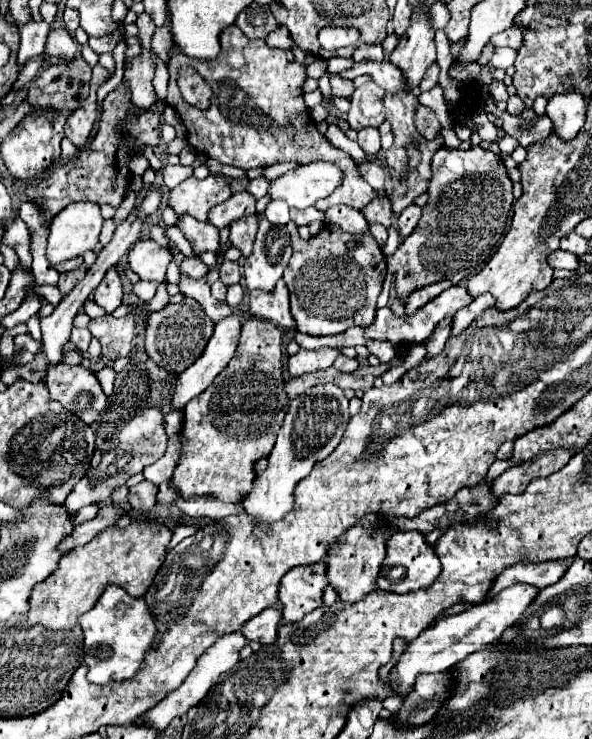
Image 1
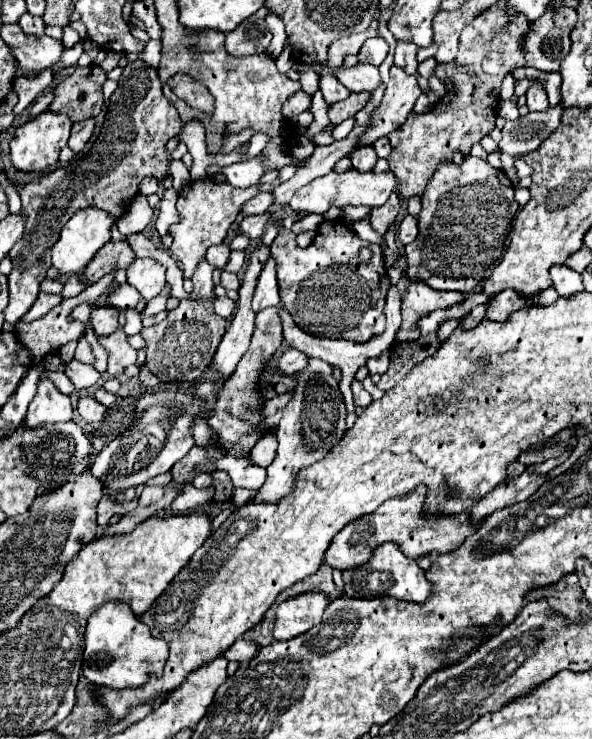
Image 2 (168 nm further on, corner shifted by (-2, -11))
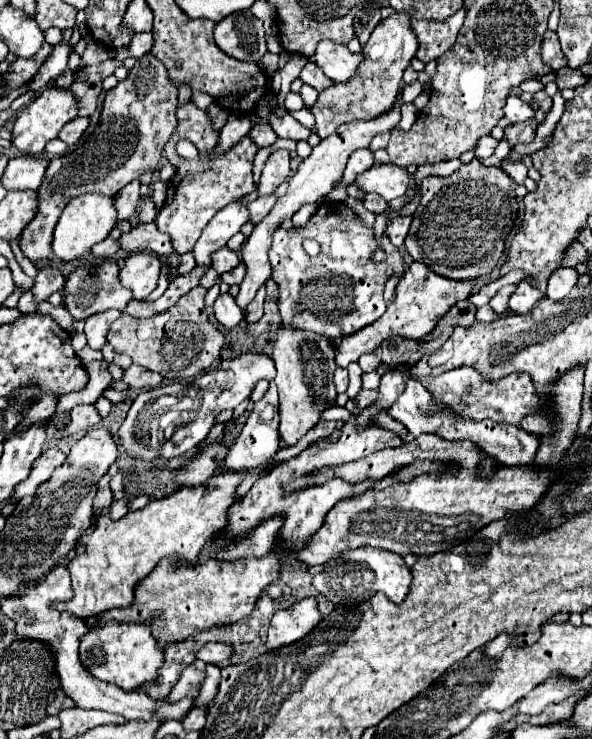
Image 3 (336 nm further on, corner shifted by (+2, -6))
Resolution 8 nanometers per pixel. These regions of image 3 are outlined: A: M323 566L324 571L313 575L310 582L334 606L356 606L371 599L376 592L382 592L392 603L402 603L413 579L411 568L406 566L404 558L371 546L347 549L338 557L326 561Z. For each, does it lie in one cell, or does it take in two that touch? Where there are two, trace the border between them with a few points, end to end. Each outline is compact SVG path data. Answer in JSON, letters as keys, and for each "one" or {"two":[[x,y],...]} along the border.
{"A":"one"}

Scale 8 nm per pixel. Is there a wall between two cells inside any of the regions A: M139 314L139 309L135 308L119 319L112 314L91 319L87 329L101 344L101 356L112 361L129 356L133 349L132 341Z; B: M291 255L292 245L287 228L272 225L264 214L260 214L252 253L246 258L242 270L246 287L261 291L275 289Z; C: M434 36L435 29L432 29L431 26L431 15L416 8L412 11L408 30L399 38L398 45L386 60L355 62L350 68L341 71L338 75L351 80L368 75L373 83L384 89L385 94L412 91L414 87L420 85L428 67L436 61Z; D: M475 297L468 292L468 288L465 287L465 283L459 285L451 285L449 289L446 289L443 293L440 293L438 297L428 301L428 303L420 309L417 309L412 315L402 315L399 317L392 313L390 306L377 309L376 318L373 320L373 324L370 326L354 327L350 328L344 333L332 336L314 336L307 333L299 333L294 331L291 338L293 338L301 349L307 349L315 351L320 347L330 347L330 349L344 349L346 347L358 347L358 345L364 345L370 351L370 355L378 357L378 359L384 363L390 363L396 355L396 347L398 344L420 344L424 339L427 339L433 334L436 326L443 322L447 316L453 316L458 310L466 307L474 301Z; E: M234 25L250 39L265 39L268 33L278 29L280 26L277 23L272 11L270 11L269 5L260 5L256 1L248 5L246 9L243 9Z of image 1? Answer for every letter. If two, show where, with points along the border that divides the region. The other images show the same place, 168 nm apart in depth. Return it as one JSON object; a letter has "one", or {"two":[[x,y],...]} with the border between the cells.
{"A":"one","B":"one","C":{"two":[[386,59],[392,62],[402,74],[406,82],[406,90]]},"D":{"two":[[365,344],[370,339],[375,339],[389,340],[396,346]]},"E":"one"}

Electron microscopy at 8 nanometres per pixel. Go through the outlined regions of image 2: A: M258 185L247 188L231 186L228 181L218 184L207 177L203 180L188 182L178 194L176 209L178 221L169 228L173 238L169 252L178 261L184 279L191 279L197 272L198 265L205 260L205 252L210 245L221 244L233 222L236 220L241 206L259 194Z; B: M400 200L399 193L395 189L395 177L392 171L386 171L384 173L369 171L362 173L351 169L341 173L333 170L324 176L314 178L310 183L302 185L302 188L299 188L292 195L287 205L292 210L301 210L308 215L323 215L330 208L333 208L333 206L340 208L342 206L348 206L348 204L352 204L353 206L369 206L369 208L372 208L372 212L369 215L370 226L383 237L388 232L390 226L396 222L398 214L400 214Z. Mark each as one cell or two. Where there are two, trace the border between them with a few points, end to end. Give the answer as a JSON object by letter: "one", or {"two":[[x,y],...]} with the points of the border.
{"A":"one","B":{"two":[[395,190],[383,203],[372,208]]}}

